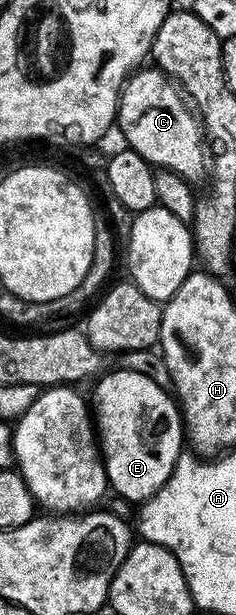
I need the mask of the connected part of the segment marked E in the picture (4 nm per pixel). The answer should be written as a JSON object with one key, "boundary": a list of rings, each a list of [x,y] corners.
{"boundary":[[[107,370],[93,384],[92,419],[96,424],[96,439],[113,494],[131,501],[145,501],[166,484],[178,456],[183,454],[182,412],[163,384],[152,381],[144,373],[117,370]]]}

